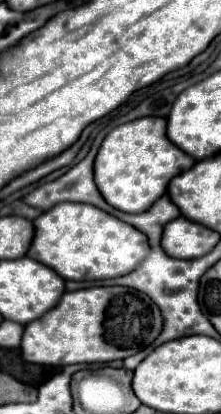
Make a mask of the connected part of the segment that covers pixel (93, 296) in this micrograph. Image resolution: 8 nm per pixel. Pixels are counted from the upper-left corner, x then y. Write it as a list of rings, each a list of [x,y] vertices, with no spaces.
[[[89,287],[67,291],[47,315],[25,325],[21,353],[37,365],[63,367],[73,363],[107,363],[127,359],[149,347],[163,329],[161,309],[149,295],[129,287]]]

